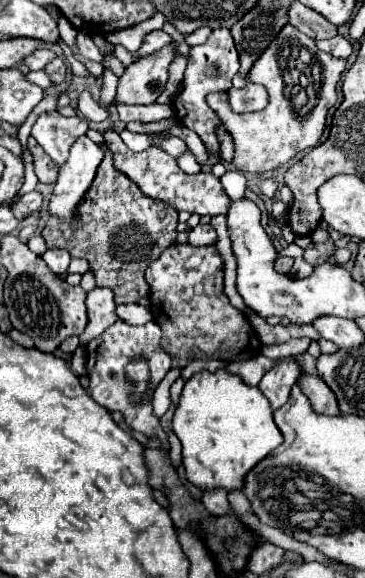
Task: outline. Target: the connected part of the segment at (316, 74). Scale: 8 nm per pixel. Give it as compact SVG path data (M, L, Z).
M286 24L246 74L246 82L262 84L268 90L270 102L264 110L254 114L234 114L226 92L210 93L208 106L220 116L234 138L232 164L236 170L252 174L270 172L290 162L298 152L314 148L324 132L326 112L336 102L336 84L344 68L346 60L324 54L312 38L292 24Z

